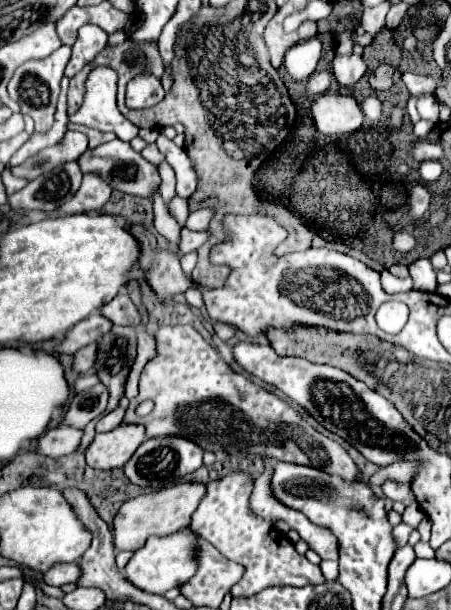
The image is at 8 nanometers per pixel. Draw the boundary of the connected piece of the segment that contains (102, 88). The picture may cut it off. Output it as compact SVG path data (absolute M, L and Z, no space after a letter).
M96 68L88 74L86 94L80 110L70 116L70 122L82 124L100 132L114 132L120 140L130 142L138 136L138 126L126 120L116 106L118 76L112 68Z

